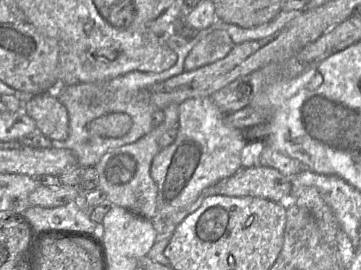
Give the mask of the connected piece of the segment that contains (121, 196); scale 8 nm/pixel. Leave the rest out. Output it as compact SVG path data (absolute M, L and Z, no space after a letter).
M171 104L162 110L164 122L134 143L116 148L105 154L95 166L98 186L110 205L122 207L151 220L156 215L158 189L151 177L151 163L161 151L160 138L167 129L178 127L178 105Z

